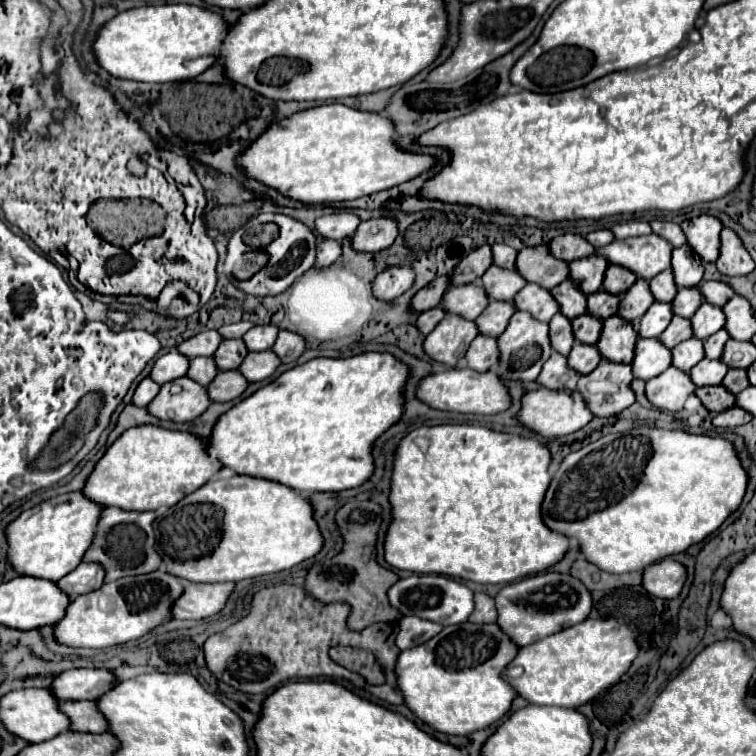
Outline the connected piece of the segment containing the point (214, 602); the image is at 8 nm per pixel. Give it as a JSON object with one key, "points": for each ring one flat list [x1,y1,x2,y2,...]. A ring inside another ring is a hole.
{"points":[[187,583,183,597,175,601,175,619,205,619,227,603,233,583]]}

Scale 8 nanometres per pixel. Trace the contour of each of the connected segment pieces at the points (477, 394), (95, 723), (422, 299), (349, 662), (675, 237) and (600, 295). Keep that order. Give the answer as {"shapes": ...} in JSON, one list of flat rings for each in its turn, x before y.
{"shapes":[[[455,367,439,373,431,373,423,377,415,389,415,395,419,401,429,405,431,409,439,411,455,411,455,413,473,413,473,415,493,415,499,411,505,411,511,401,507,387,501,383,501,379,493,373,477,373,469,367]],[[65,701,59,705,61,713,69,717,69,729,79,733,105,733,107,723,95,709,93,701]],[[439,277,439,279,433,279,427,287,423,287,421,291,415,293,415,297,411,299,411,305,409,305,409,311,411,313,423,313,427,309,433,309,439,305,441,297,443,297,443,291,449,287,449,277]],[[335,647,335,649,331,649,331,659,337,665,343,665,345,669,349,669,353,673,359,673,371,685,379,685,385,681,381,667,375,661,373,653,359,651,353,647]],[[659,219,651,221,649,225,651,225,651,229,653,229,655,235,663,237,663,239,665,239,667,243,671,243,673,247,685,245,685,237,683,237,679,225,675,225,675,223,671,223,671,221,665,221,665,223,663,223,663,221,659,221]],[[597,291,587,297,587,313,591,313,597,319,607,319,617,313,619,307,619,297,609,295,607,291]]]}

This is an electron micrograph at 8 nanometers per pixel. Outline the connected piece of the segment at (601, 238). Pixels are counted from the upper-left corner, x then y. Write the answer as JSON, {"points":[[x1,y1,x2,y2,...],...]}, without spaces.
{"points":[[599,229,599,231,589,233,585,239,587,239,593,247,603,247,603,245,607,245,607,243,611,243,611,241,613,241,613,235,611,235,611,231]]}

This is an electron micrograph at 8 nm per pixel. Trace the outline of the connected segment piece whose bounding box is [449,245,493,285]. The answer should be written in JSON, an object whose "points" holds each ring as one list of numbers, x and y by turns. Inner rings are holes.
{"points":[[483,245,469,253,453,271,451,271,451,285,467,285,467,283,477,283,481,275,493,265,491,259,491,247]]}

